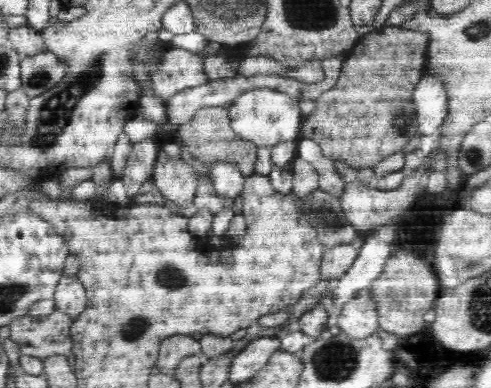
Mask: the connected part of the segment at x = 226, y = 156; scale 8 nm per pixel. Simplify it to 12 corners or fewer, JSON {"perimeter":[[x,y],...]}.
{"perimeter":[[204,107],[176,129],[211,171],[229,162],[255,173],[259,147],[232,130],[228,107]]}

